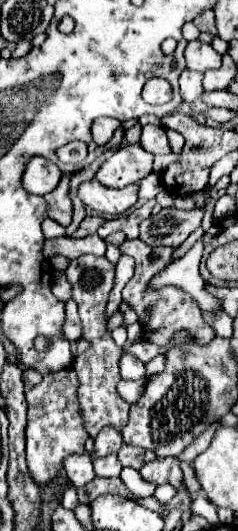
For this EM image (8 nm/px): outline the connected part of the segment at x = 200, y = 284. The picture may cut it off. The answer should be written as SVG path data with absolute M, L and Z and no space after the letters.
M198 240L186 256L182 256L172 266L168 266L168 270L154 276L150 280L150 288L154 290L154 288L166 286L166 284L180 286L192 298L196 298L196 302L202 310L216 310L216 304L220 304L220 300L204 290L204 278L198 272L200 258L202 258L202 240Z

